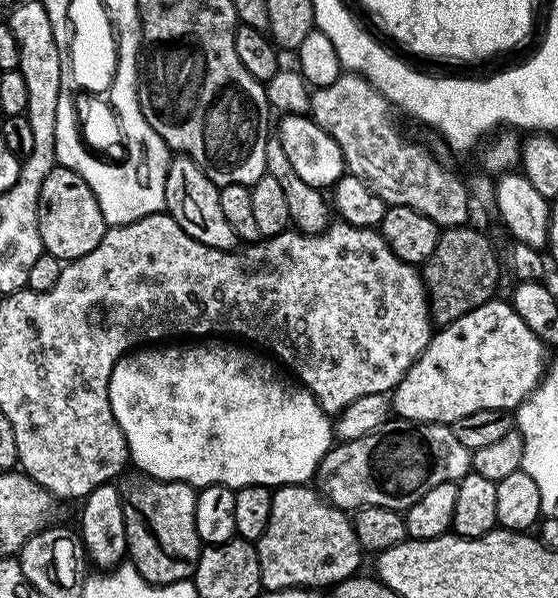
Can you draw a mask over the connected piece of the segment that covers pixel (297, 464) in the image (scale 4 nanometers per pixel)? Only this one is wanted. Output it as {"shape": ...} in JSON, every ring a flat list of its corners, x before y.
{"shape":[[188,340,185,342,188,342,185,346,152,344,147,348,136,348,122,355,114,364,114,372,110,376,110,388,108,389,110,408,114,412,114,420,118,420,118,428,122,428,124,433,131,465,139,473,149,474,151,478,161,478,167,482,186,482,189,486,197,488,205,486,239,488,250,484,275,488,311,483,315,479,316,469,320,467,320,461,334,445,333,419,325,414,316,397,299,382,289,377,271,357,257,352,251,345,241,344,236,340]]}

